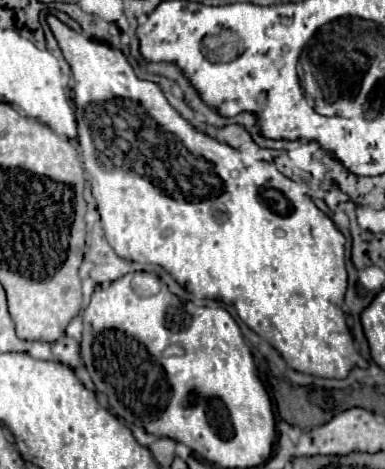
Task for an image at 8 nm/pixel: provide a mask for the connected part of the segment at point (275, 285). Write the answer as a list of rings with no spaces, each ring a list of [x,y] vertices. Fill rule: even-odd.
[[[47,16],[47,24],[65,56],[65,60],[71,66],[73,72],[73,102],[75,102],[75,118],[77,118],[77,138],[81,144],[81,156],[83,156],[83,164],[85,164],[85,172],[91,176],[91,188],[93,188],[93,198],[97,202],[99,214],[101,214],[101,224],[103,224],[103,232],[107,242],[111,244],[111,248],[125,260],[135,260],[135,262],[149,262],[149,264],[159,264],[163,266],[167,272],[171,272],[171,276],[189,292],[199,294],[203,290],[203,298],[196,300],[195,306],[207,306],[207,300],[219,300],[223,304],[231,304],[235,306],[239,318],[255,332],[259,334],[263,340],[267,340],[281,356],[283,360],[297,372],[305,372],[305,374],[313,374],[313,376],[321,376],[321,378],[345,378],[349,374],[349,370],[353,366],[367,366],[367,360],[355,350],[353,354],[353,336],[345,324],[345,314],[341,310],[343,306],[343,298],[345,298],[345,288],[347,288],[347,272],[345,272],[345,236],[337,230],[337,226],[331,222],[331,218],[321,212],[313,200],[303,194],[301,186],[293,180],[289,180],[287,176],[283,176],[271,162],[255,162],[253,166],[245,166],[241,160],[239,150],[215,140],[213,136],[193,128],[189,124],[189,120],[185,120],[165,98],[163,90],[159,84],[149,82],[149,80],[139,80],[131,68],[131,64],[127,62],[127,56],[119,50],[113,48],[105,42],[97,42],[97,40],[89,40],[83,34],[71,30],[69,26],[65,26],[59,18],[55,16]]]

